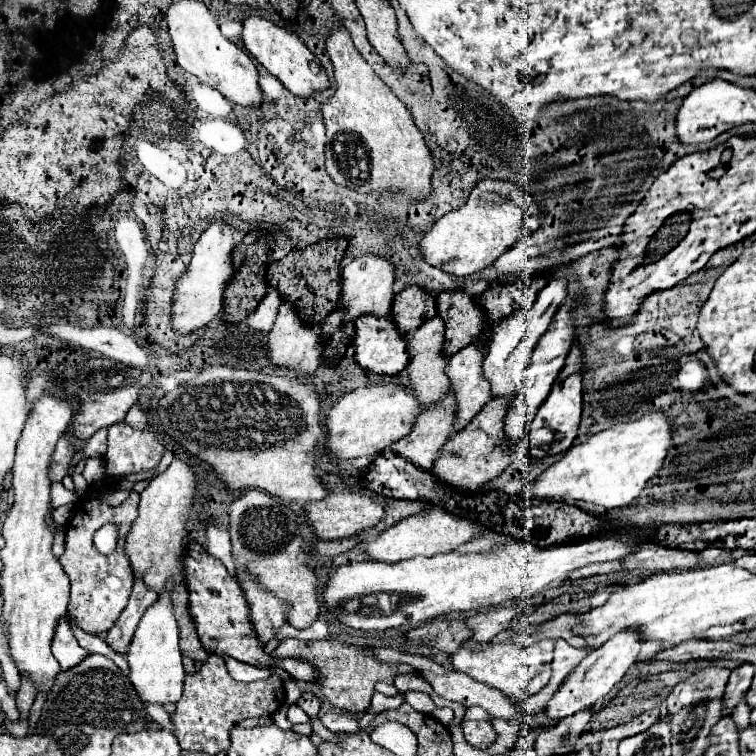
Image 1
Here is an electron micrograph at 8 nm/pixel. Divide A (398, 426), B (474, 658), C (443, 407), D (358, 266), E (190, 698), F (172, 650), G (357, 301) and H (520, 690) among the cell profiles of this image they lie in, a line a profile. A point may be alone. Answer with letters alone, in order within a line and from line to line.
A
B H
C
D G
E
F

